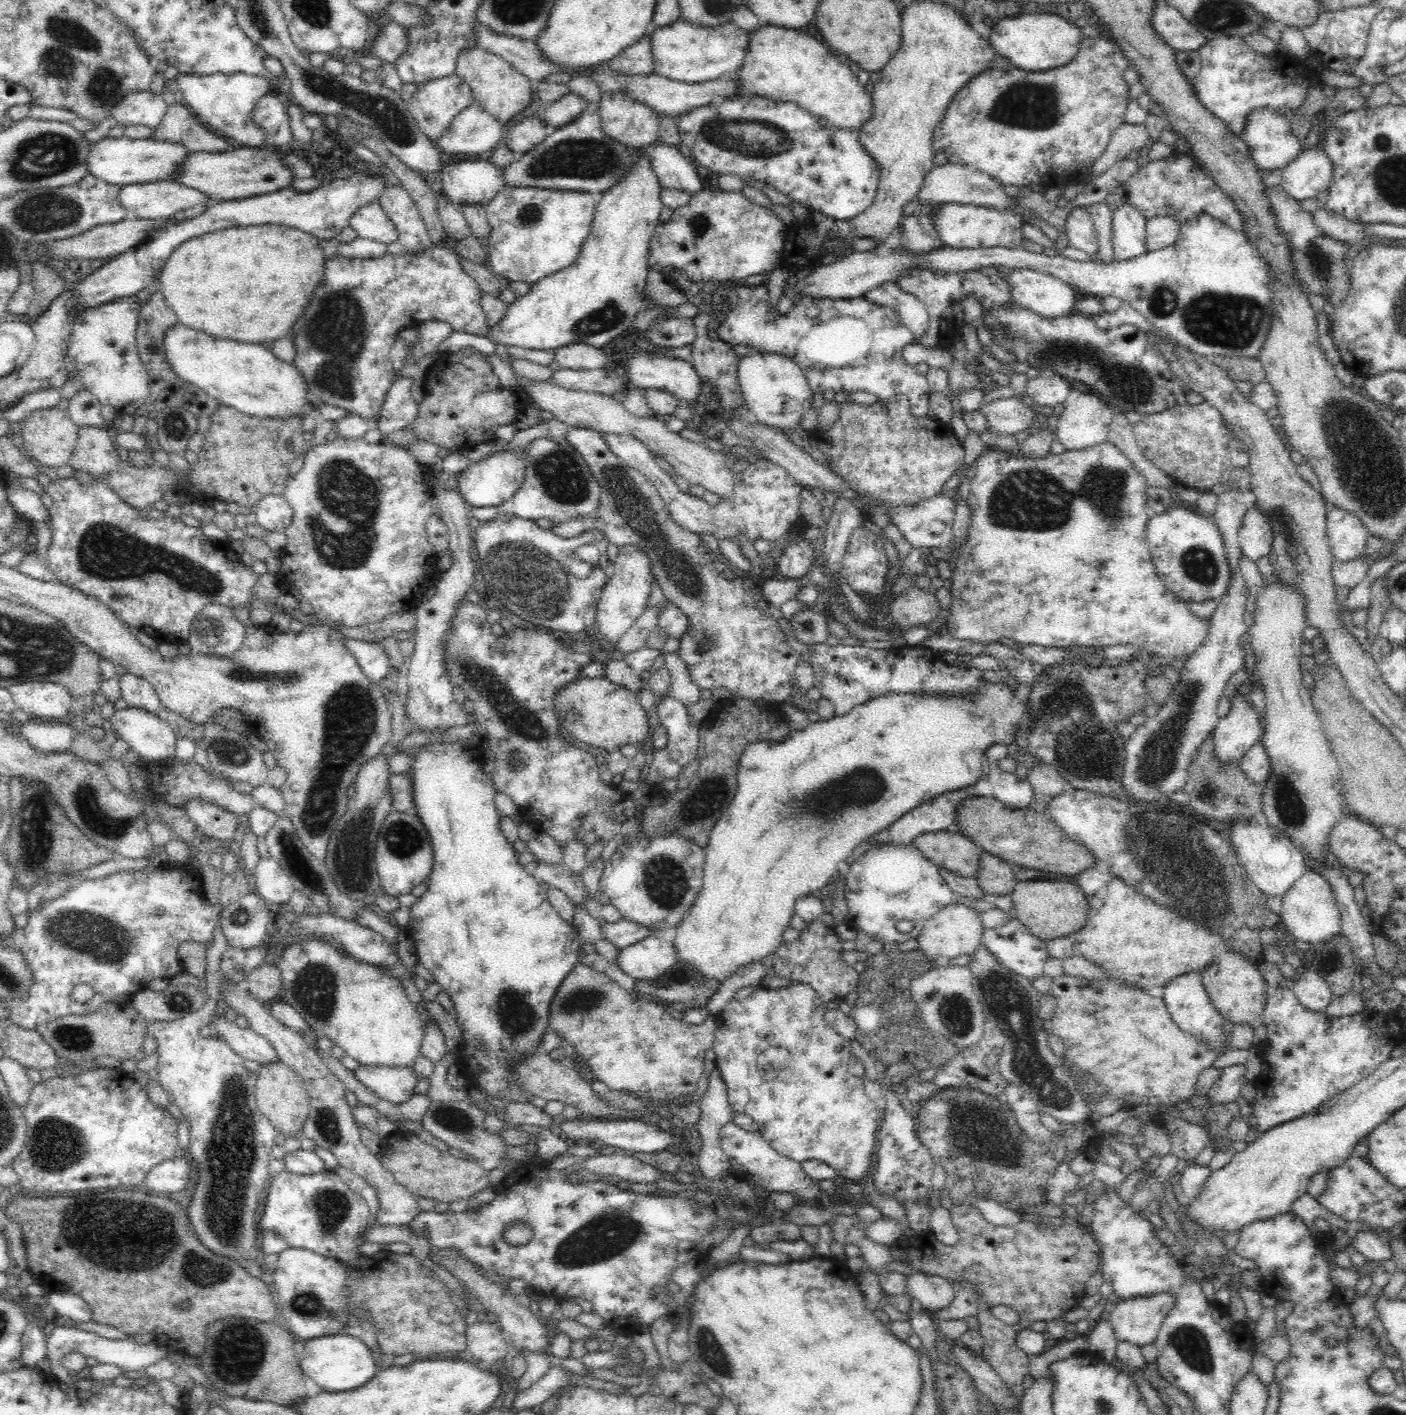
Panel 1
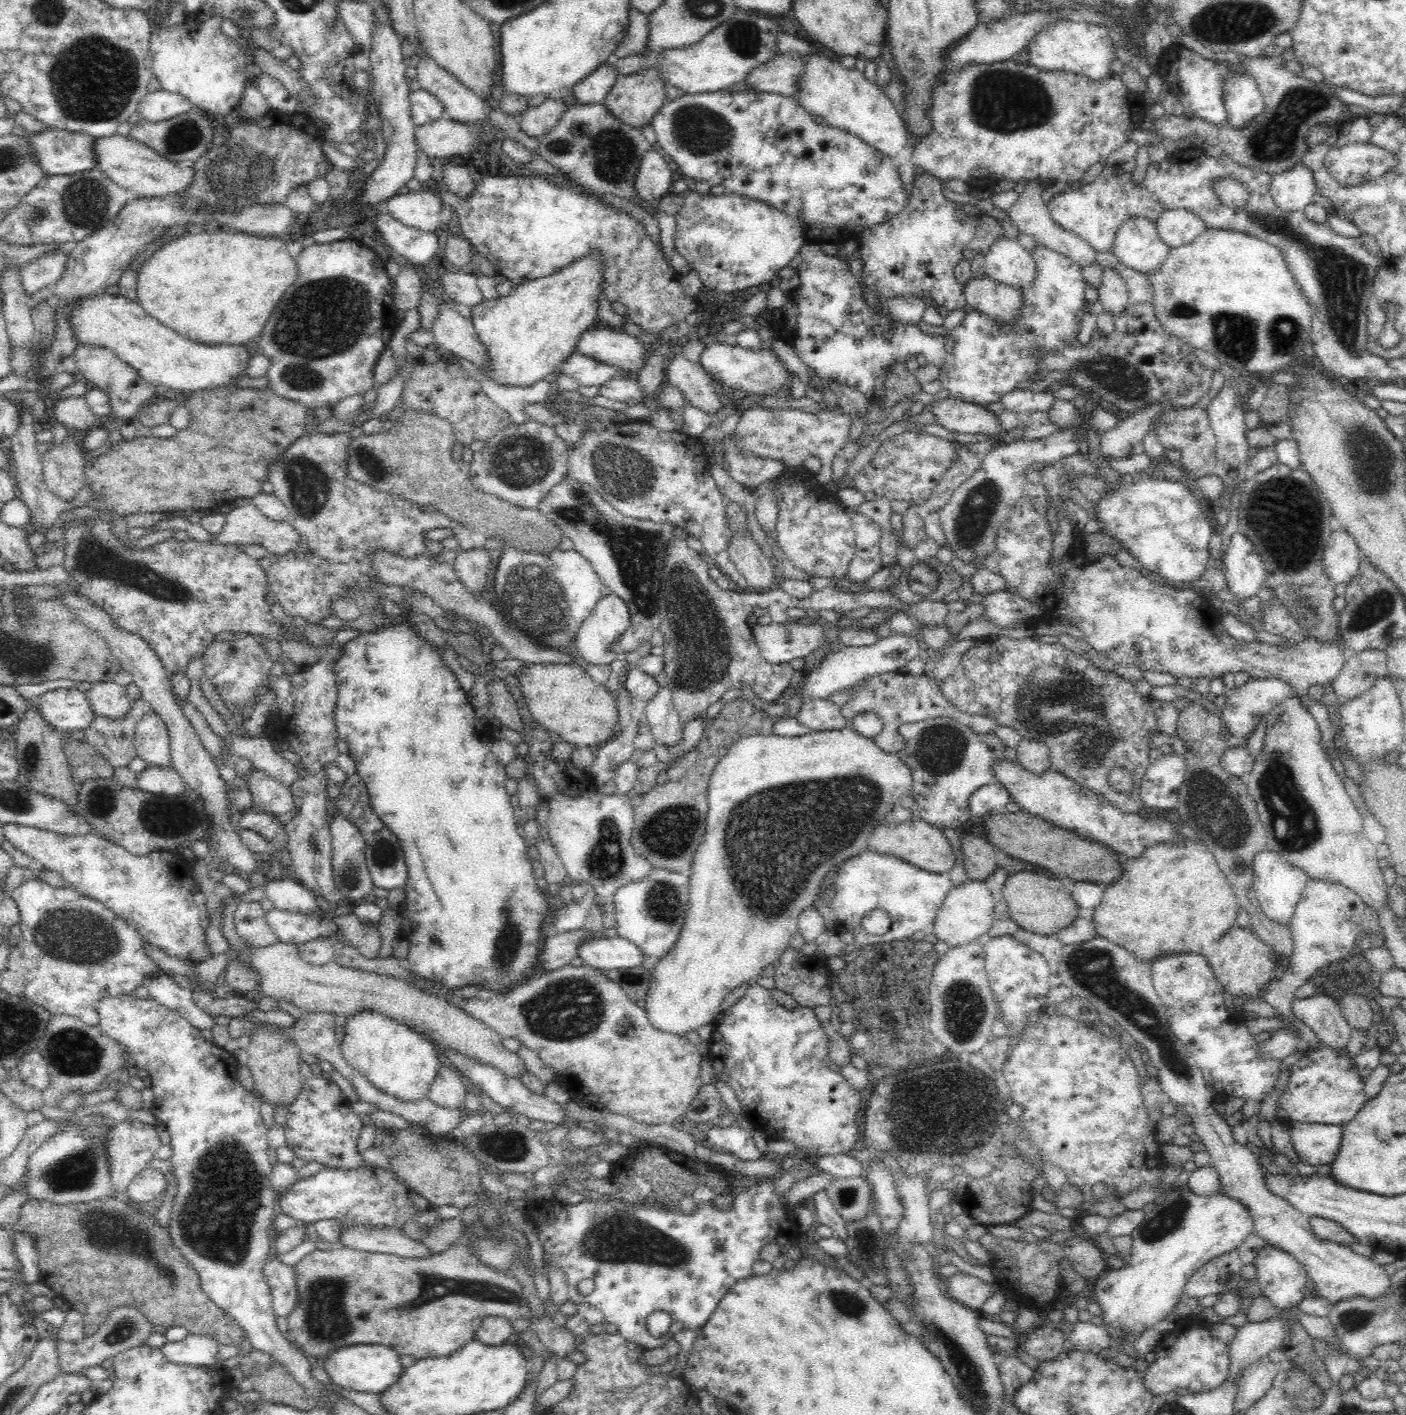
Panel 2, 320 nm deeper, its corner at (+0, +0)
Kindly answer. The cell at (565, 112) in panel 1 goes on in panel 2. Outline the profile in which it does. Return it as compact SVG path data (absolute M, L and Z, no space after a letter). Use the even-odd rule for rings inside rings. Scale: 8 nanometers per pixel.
M613 60L600 64L594 72L590 72L586 78L575 84L572 88L574 98L577 103L603 103L618 75L620 74Z

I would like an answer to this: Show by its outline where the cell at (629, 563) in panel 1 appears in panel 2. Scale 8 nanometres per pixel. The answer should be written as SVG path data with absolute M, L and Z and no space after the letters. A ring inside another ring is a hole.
M613 593L602 597L576 632L576 652L584 663L612 663L617 660L617 654L611 647L621 640L630 624L630 612L622 598Z

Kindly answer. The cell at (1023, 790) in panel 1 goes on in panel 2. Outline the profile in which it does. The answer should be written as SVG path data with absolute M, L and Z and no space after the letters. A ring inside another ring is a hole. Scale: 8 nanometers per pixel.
M1000 783L985 784L968 798L968 811L970 816L984 818L989 811L1004 809L1009 802L1008 791Z

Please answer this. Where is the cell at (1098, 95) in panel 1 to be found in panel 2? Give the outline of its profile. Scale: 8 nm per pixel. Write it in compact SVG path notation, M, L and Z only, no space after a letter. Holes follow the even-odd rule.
M1012 59L993 62L990 64L966 65L961 70L947 69L934 80L932 84L933 95L927 109L929 120L932 124L932 131L914 143L914 152L912 152L912 163L918 168L924 169L925 173L933 175L935 178L943 182L949 180L962 180L971 186L970 182L974 182L974 178L994 178L994 181L1005 179L1006 181L1018 181L1025 178L1028 182L1032 180L1046 181L1048 179L1056 179L1058 182L1067 183L1068 181L1079 181L1084 173L1093 165L1106 161L1106 158L1120 148L1126 142L1130 141L1131 134L1136 131L1135 126L1144 118L1142 110L1145 104L1141 97L1133 94L1122 81L1122 61L1114 59L1111 64L1111 75L1101 81L1094 82L1092 79L1084 77L1084 75L1074 74L1064 71L1048 71L1044 69L1038 70L1036 66L1024 66L1018 62L1012 62Z

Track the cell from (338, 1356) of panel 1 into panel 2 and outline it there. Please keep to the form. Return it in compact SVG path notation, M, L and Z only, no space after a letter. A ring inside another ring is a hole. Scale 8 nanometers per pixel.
M352 1345L333 1350L324 1358L324 1368L334 1384L356 1392L381 1394L391 1387L405 1369L400 1363L400 1354L386 1345Z

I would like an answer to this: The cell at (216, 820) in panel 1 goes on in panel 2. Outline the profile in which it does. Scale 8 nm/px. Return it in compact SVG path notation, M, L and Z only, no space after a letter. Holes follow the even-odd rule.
M147 766L136 776L136 788L151 793L176 796L181 794L186 784L173 768Z

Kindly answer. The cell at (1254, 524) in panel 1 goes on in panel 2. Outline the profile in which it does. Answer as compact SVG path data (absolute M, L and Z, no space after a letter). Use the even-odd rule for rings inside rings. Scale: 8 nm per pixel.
M1238 530L1230 538L1224 567L1228 591L1240 601L1257 596L1265 586L1266 570L1262 559L1254 551L1252 541Z

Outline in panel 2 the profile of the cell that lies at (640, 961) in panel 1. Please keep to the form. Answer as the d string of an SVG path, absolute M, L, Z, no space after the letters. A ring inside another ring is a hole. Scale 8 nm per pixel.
M618 936L588 938L576 948L576 956L602 972L640 965L645 958L636 945Z

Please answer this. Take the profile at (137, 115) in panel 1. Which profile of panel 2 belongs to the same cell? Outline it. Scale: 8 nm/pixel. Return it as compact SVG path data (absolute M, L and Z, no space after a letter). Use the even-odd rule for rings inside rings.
M158 90L146 94L146 98L140 102L138 113L141 119L156 123L178 117L193 108L192 103L184 96Z

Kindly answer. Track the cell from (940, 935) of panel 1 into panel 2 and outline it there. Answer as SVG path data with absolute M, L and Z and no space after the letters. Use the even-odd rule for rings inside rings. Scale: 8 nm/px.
M969 880L960 885L953 885L946 898L940 904L931 930L938 940L944 940L950 947L974 942L978 937L986 934L993 923L995 900L992 891L985 881Z

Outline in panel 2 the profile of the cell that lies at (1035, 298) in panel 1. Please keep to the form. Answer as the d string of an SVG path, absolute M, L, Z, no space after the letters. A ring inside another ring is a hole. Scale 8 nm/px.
M1006 236L999 237L985 254L985 274L1017 289L1030 286L1036 276L1035 268L1030 252Z

